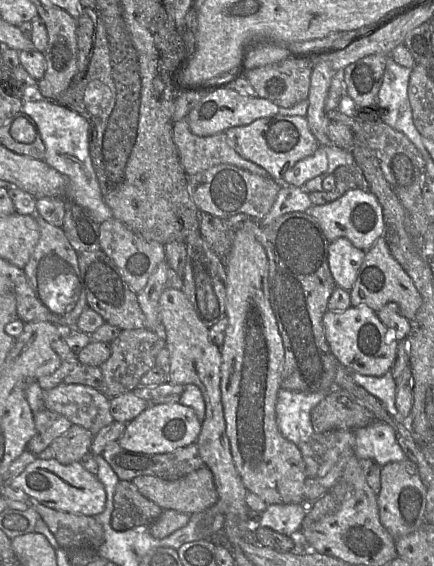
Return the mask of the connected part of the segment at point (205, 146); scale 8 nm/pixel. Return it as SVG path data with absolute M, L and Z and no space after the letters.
M187 117L174 122L173 141L178 149L180 163L188 176L218 164L230 164L253 174L270 177L264 168L240 156L228 144L224 132L206 137L193 134Z

